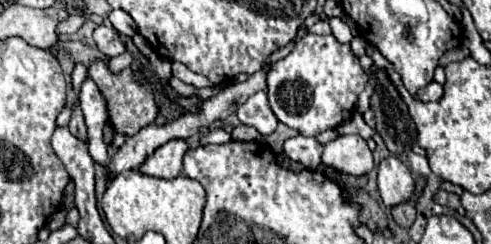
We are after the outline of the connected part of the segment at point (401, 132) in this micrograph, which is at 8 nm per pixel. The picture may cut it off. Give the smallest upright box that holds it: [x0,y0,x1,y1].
[360,56,418,156]

